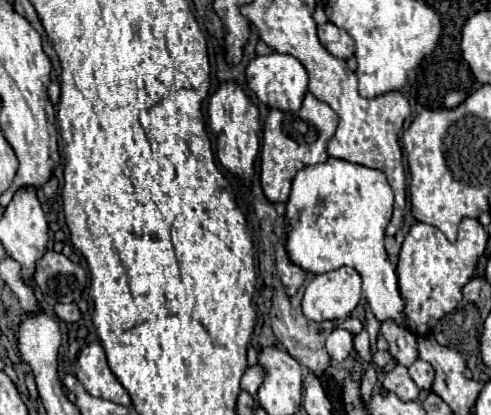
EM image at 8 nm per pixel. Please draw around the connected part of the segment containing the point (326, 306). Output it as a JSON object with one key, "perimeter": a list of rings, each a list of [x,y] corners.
{"perimeter":[[[341,266],[337,270],[317,274],[305,288],[303,314],[313,322],[343,320],[361,302],[361,276]]]}

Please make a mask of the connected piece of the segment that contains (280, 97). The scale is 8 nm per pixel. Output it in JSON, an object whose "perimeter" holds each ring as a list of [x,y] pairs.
{"perimeter":[[[271,52],[267,56],[257,56],[249,62],[245,74],[247,74],[247,86],[257,94],[257,98],[265,106],[277,108],[277,110],[299,110],[301,108],[303,96],[307,92],[307,72],[297,58],[289,54],[277,54],[277,52]]]}

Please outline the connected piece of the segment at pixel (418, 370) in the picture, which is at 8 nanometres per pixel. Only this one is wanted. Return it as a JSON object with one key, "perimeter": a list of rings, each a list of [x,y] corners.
{"perimeter":[[[417,358],[417,360],[409,366],[409,376],[413,378],[413,382],[415,382],[419,388],[429,390],[431,384],[433,384],[433,376],[435,376],[435,372],[433,372],[433,368],[431,368],[429,362]]]}

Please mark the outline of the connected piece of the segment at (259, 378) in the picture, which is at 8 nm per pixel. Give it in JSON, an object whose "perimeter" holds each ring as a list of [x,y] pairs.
{"perimeter":[[[261,364],[249,366],[247,372],[241,378],[241,390],[249,392],[251,396],[255,396],[257,390],[259,390],[259,386],[263,384],[263,378],[265,378],[265,368]]]}

